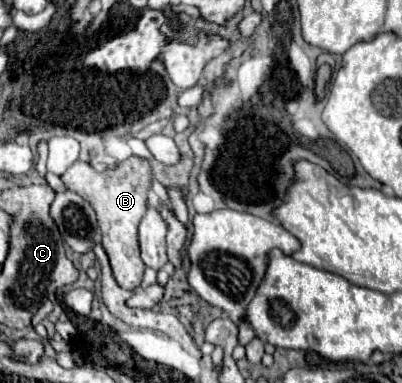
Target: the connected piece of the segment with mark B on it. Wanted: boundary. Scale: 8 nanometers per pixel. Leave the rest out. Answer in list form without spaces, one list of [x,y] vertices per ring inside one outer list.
[[[131,156],[125,162],[121,162],[115,170],[107,172],[95,172],[87,162],[75,162],[61,180],[71,192],[77,192],[81,198],[85,198],[93,210],[97,212],[97,222],[103,234],[103,248],[109,254],[113,276],[117,284],[125,290],[135,290],[145,272],[145,264],[139,256],[139,240],[137,240],[137,228],[141,218],[147,212],[147,192],[153,182],[151,164],[143,158]]]

